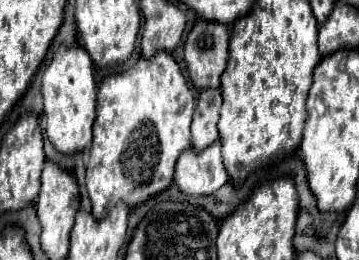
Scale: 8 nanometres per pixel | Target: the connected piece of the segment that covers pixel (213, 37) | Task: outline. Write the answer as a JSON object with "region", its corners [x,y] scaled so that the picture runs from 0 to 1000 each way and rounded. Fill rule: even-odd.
{"region":[[[568,73],[540,88],[513,165],[513,235],[540,335],[613,335],[613,288],[635,235],[635,165],[635,96]]]}

